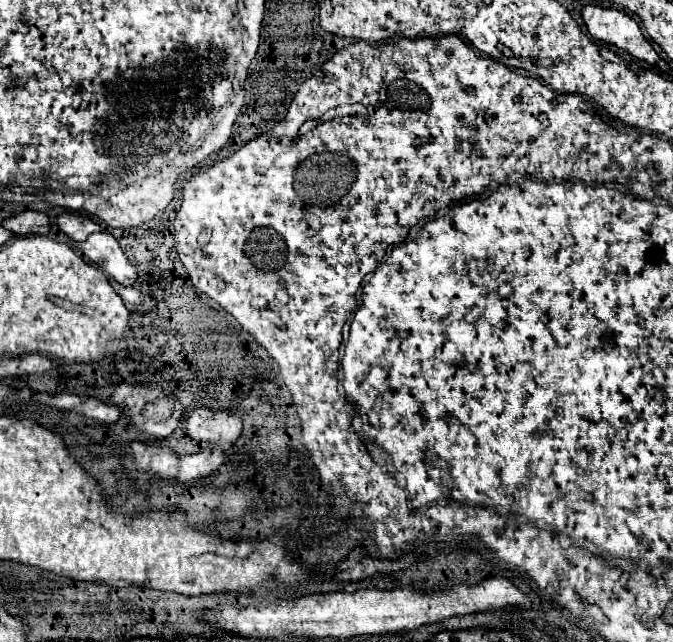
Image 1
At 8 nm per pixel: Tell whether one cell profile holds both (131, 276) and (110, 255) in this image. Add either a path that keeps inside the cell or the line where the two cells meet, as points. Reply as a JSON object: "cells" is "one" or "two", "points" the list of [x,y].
{"cells":"one","points":[[120,267]]}

